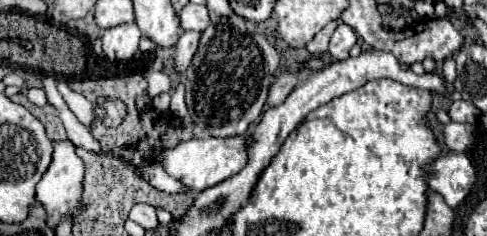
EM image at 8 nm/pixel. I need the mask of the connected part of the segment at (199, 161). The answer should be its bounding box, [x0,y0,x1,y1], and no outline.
[155,134,247,192]

